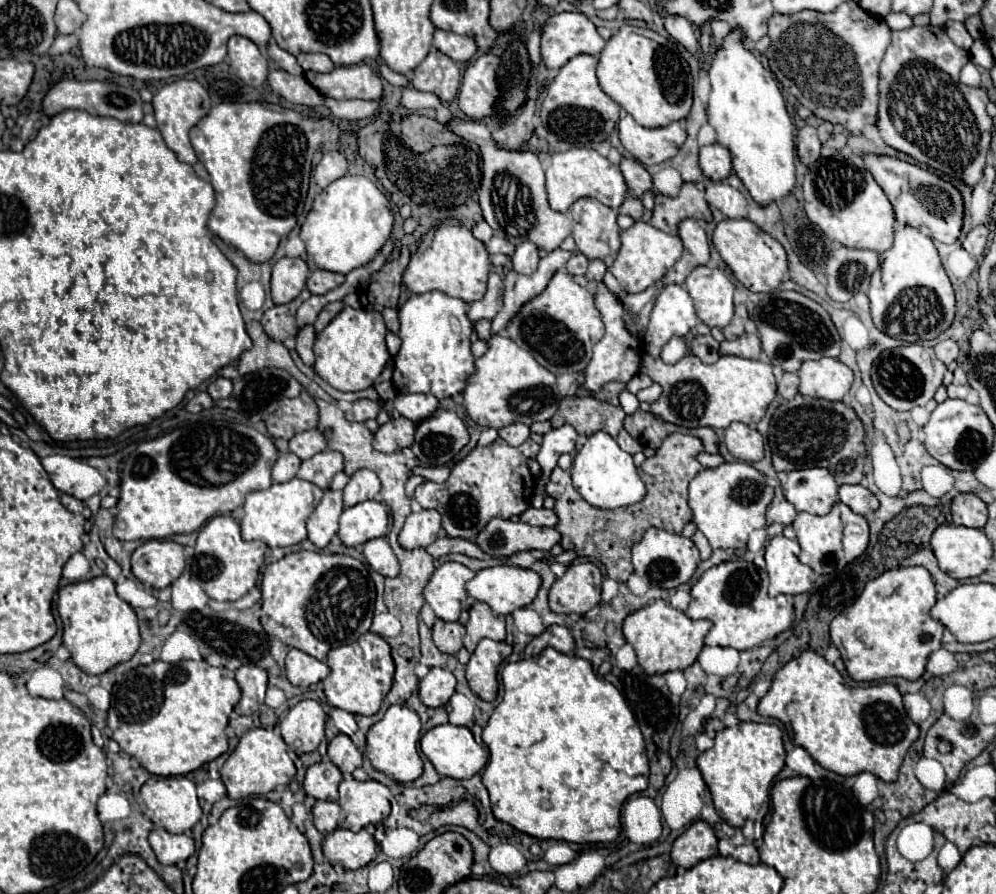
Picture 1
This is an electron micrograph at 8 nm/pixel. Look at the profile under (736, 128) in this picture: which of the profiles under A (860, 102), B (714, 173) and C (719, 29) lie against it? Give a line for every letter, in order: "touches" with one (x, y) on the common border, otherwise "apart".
A: touches (775, 76)
B: touches (728, 151)
C: touches (722, 41)

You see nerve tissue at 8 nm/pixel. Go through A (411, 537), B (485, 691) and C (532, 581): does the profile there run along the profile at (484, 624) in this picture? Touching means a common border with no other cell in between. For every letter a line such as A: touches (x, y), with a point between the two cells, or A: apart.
A: apart
B: touches (486, 637)
C: touches (490, 608)

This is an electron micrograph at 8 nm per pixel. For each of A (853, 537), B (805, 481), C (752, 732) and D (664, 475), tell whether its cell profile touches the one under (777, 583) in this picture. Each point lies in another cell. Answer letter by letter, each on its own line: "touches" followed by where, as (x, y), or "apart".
A: touches (807, 565)
B: apart
C: apart
D: apart

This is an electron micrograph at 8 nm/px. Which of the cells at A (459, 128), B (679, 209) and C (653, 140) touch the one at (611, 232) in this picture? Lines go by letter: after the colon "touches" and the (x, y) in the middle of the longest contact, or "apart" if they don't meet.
A: touches (573, 222)
B: apart
C: apart

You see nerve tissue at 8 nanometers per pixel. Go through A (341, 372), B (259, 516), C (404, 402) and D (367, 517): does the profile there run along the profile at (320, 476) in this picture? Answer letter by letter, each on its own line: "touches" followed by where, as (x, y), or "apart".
A: apart
B: touches (306, 480)
C: apart
D: apart

